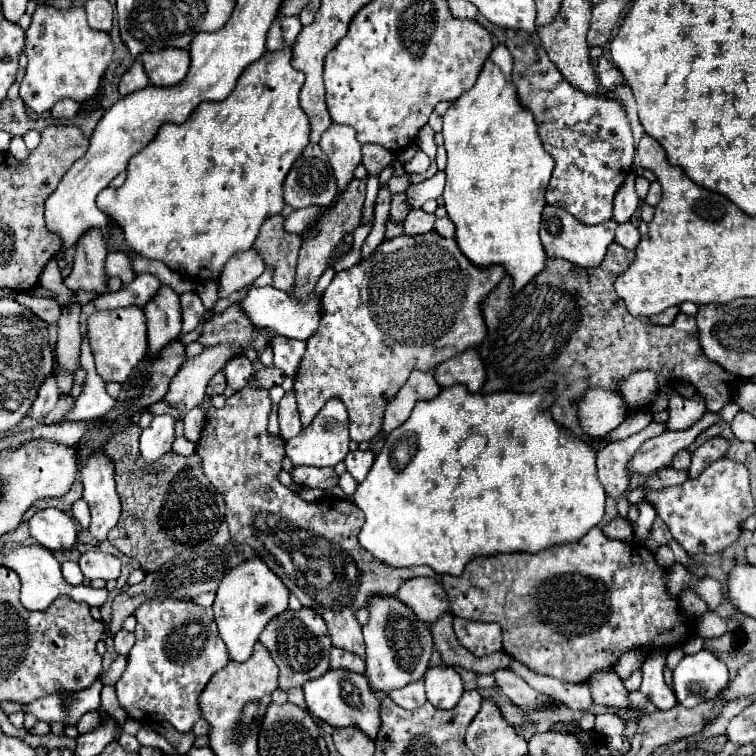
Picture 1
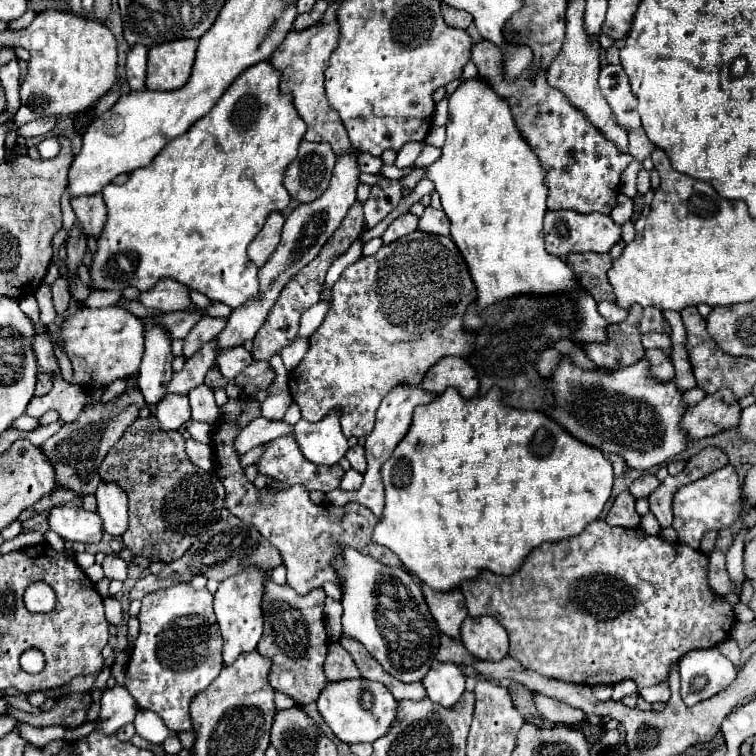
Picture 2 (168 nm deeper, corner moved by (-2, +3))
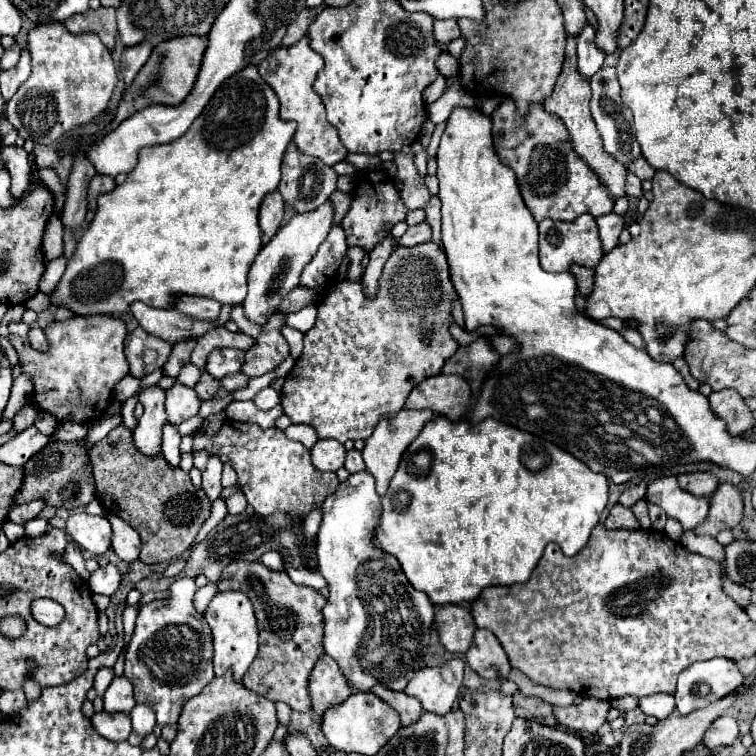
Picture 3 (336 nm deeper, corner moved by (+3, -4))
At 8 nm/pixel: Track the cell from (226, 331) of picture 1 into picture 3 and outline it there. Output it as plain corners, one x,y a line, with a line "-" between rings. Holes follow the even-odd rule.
180,339
178,343
174,343
172,353
168,357
168,363
164,365
164,375
168,377
178,377
180,369
190,361
192,349
196,347
196,339

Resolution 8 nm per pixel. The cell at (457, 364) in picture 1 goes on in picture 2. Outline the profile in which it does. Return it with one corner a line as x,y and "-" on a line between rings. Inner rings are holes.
443,358
425,374
421,388
433,394
445,392
445,388
457,388
463,398
473,398
479,390
479,380
465,358

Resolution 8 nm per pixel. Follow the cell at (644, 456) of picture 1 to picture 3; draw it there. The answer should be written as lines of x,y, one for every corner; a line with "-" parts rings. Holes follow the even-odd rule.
722,389
714,391
708,397
712,413
726,423
726,429
730,435
742,435
746,429
754,425
752,411
746,407
744,399
736,395
732,389

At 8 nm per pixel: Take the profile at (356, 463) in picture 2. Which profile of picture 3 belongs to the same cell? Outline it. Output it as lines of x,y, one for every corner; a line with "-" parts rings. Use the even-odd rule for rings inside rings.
356,449
348,451
344,467
346,467
350,473
360,473
360,471
364,471
364,461
362,461
362,455
360,455
360,451
356,451

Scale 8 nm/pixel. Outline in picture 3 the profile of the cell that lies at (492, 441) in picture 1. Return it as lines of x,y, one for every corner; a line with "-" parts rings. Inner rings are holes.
438,415
424,425
420,435
410,443
410,447
404,451
404,455
400,459
398,471
392,477
386,495
382,497
382,519
380,519
380,527
376,529
376,541
384,551
388,551
390,555
394,555
398,559
398,563
402,565
402,571
408,577
410,585
414,589
424,591
434,605
470,603
488,585
526,583
530,579
530,573
536,567
546,543
550,543
550,541
558,543
562,547
564,555
568,555
568,557
576,555
588,543
590,531
596,527
596,523
600,519
600,513
606,507
606,501
608,501
608,479
606,479
606,475
590,471
584,463
580,463
576,457
568,455
566,451
562,451
554,443
546,445
546,441
540,441
536,435
532,435
528,431
522,431
518,427
506,425
502,421
490,419
490,417
480,421
480,423
470,423
470,421
450,421
448,417
-
426,459
432,459
432,465
430,465
428,473
426,473

